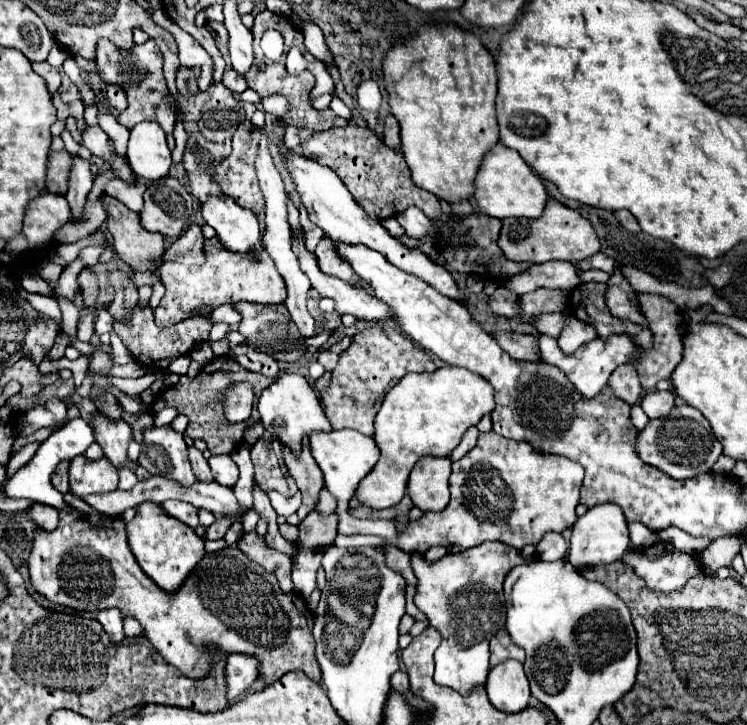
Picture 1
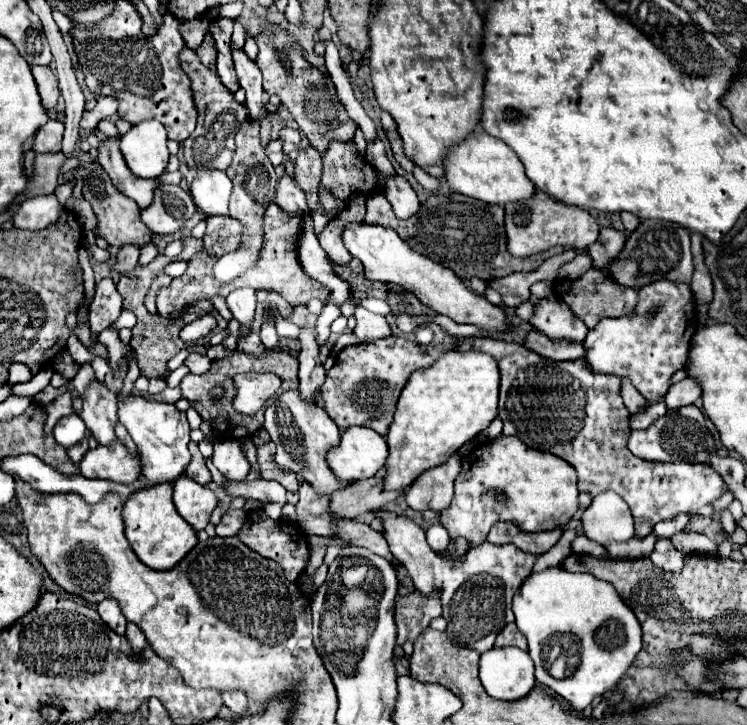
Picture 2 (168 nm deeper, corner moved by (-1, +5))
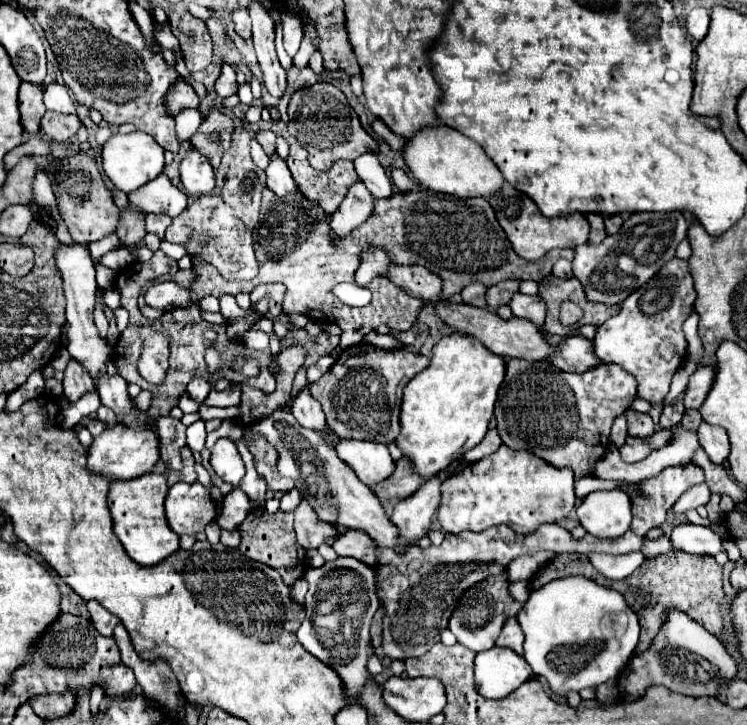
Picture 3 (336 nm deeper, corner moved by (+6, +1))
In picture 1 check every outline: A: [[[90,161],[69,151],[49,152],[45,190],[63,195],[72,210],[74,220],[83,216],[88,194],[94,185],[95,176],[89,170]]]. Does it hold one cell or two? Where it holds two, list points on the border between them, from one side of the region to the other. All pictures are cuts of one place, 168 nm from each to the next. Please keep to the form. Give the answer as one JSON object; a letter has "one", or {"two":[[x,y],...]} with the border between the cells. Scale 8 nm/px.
{"A":{"two":[[72,155],[69,175],[65,195]]}}

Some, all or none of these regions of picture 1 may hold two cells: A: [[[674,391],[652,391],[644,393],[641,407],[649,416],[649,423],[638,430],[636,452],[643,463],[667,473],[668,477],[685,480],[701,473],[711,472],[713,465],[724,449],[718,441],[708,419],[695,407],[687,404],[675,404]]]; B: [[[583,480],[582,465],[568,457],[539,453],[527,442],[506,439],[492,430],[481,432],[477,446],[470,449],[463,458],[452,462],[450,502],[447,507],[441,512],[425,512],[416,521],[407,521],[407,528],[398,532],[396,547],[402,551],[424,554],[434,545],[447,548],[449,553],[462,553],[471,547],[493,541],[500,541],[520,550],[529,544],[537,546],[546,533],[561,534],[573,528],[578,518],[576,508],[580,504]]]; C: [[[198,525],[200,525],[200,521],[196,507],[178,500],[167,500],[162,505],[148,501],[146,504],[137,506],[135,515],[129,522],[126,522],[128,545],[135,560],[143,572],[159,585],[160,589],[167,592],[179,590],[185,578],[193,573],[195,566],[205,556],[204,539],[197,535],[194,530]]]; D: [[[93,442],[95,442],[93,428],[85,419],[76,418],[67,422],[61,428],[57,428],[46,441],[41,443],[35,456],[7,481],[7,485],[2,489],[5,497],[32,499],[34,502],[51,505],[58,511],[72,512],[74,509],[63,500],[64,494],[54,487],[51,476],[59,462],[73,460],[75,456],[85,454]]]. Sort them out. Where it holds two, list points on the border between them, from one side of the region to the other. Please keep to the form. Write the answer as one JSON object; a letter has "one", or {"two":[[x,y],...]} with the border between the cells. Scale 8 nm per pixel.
{"A":{"two":[[676,405],[665,416],[649,420]]},"B":"one","C":{"two":[[161,505],[170,516],[180,520],[193,530]]},"D":"one"}

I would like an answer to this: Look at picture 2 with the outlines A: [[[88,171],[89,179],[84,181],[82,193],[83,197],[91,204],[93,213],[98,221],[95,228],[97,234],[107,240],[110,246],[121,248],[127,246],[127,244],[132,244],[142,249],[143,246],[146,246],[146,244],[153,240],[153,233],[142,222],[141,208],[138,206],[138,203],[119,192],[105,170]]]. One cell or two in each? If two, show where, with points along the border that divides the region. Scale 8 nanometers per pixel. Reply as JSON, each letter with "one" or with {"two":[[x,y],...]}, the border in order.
{"A":"one"}

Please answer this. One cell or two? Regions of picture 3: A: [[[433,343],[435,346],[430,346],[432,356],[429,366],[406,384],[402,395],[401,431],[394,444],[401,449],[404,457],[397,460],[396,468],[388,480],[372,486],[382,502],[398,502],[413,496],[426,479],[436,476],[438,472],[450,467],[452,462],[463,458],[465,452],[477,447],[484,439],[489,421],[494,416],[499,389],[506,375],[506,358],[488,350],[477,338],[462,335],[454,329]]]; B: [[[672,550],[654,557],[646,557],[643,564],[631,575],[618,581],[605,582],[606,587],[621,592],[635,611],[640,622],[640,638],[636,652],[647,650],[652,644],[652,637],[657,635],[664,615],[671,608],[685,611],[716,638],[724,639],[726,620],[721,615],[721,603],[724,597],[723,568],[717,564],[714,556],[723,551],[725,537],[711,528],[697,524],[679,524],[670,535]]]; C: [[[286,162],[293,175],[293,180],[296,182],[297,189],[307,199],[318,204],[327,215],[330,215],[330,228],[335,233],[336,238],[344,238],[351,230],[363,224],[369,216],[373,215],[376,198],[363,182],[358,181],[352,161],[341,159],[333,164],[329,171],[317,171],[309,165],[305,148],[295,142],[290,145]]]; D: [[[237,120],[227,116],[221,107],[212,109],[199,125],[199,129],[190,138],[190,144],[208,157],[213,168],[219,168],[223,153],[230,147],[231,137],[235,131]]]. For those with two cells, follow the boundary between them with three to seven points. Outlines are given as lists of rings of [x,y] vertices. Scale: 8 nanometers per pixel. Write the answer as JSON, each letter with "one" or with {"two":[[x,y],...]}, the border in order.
{"A":{"two":[[404,457],[406,456],[412,462],[413,468],[425,479]]},"B":{"two":[[672,549],[693,553],[713,556]]},"C":{"two":[[358,181],[348,189],[337,209],[330,215]]},"D":"one"}

